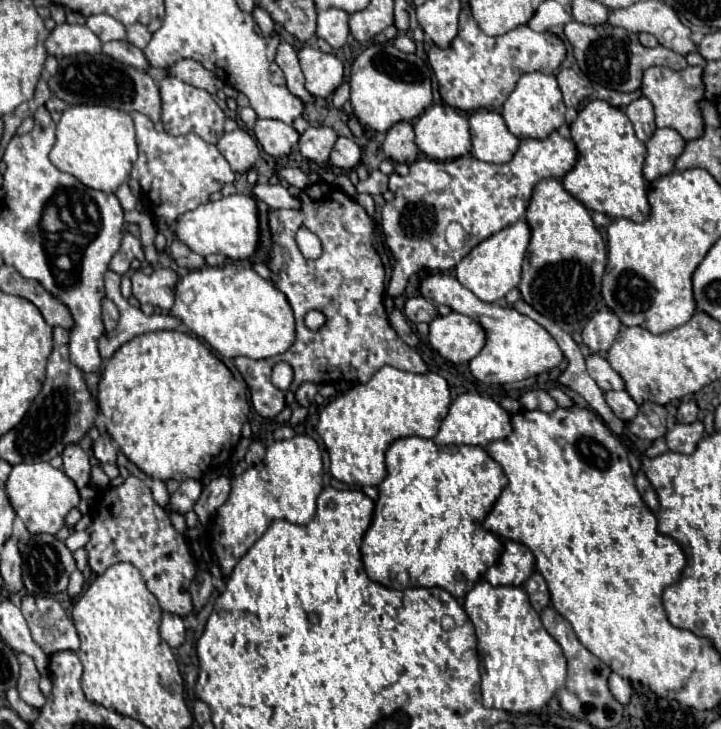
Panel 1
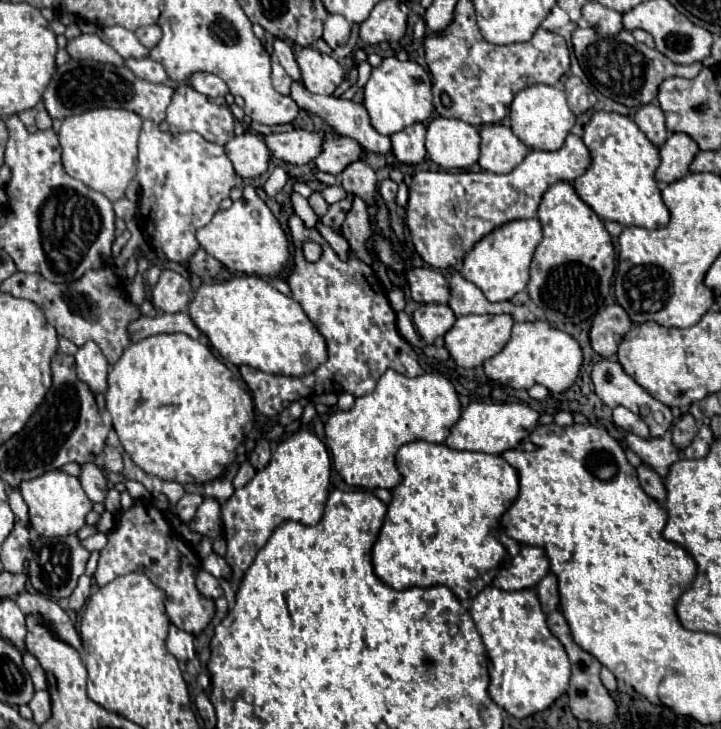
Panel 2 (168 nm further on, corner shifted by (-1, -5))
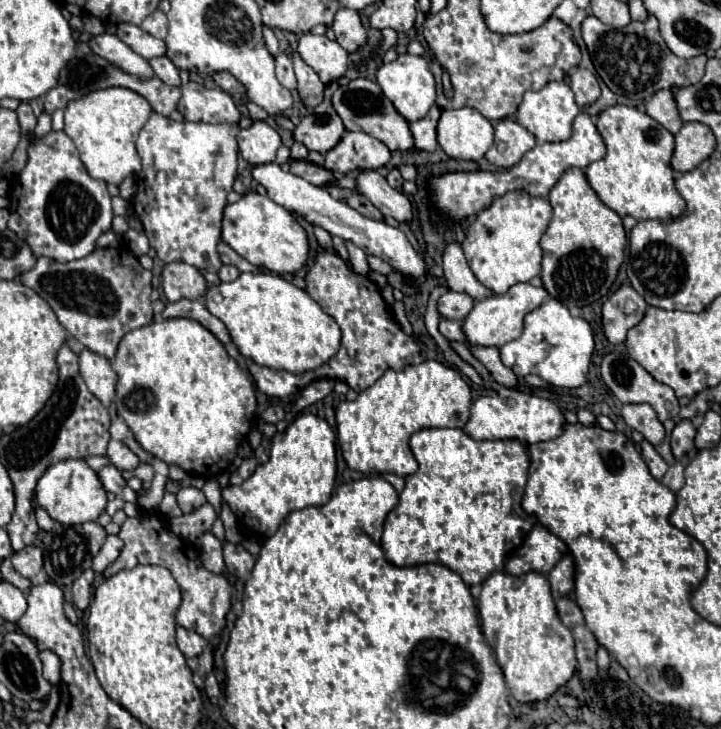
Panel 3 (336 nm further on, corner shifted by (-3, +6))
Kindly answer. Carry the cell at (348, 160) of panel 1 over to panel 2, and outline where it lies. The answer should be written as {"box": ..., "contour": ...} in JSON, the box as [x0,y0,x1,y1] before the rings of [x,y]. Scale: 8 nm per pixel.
{"box":[341,161,377,205],"contour":[[[365,161],[351,163],[341,173],[341,185],[347,193],[361,197],[367,205],[375,205],[375,193],[377,193],[377,175]]]}

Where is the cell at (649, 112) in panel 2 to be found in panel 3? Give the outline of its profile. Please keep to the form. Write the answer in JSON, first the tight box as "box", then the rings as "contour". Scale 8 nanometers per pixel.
{"box":[645,90,683,134],"contour":[[[659,90],[651,100],[645,102],[645,110],[653,120],[657,120],[671,134],[677,134],[679,128],[683,126],[679,112],[675,108],[675,100],[673,100],[671,90]]]}

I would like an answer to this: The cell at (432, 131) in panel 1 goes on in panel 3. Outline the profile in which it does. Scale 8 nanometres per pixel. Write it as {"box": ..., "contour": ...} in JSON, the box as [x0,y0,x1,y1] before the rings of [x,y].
{"box":[437,108,493,160],"contour":[[[475,108],[443,110],[437,142],[449,158],[481,160],[493,144],[493,126]]]}

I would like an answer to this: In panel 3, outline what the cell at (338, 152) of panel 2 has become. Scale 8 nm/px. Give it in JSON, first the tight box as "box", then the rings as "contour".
{"box":[325,132,391,174],"contour":[[[349,132],[341,136],[337,146],[325,154],[325,168],[347,174],[357,168],[377,170],[391,160],[389,148],[365,132]]]}

